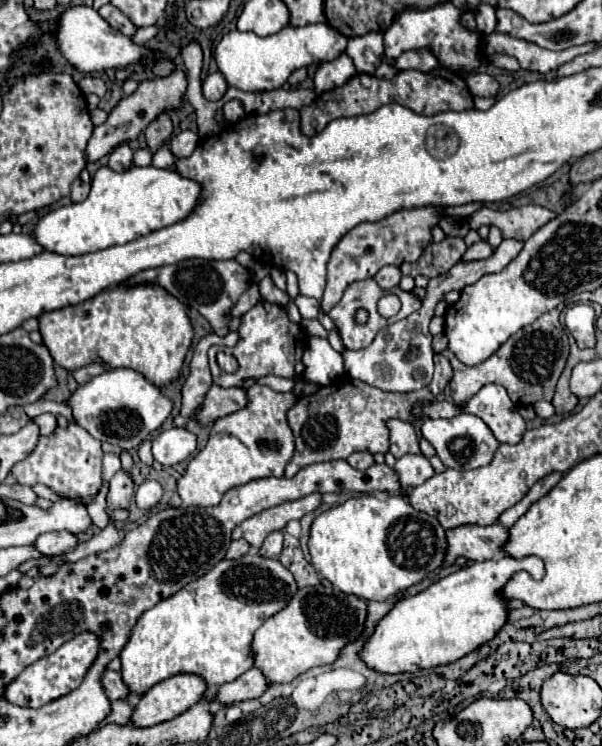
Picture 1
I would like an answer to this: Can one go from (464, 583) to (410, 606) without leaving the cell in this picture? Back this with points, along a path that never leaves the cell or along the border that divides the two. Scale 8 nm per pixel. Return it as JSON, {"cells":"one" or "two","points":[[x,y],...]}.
{"cells":"one","points":[[441,599]]}

